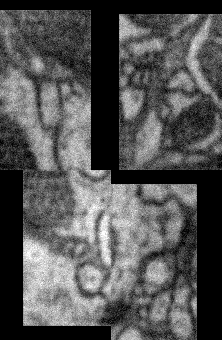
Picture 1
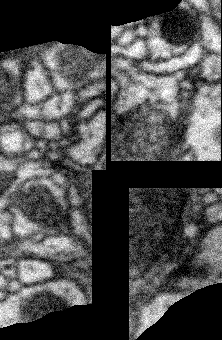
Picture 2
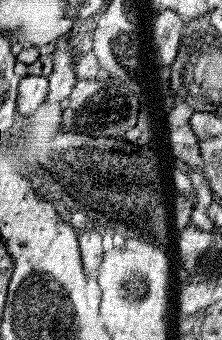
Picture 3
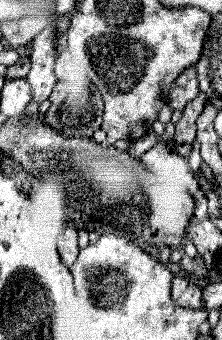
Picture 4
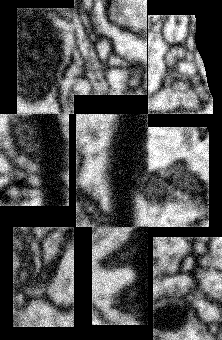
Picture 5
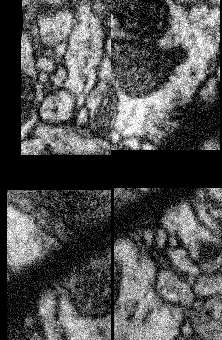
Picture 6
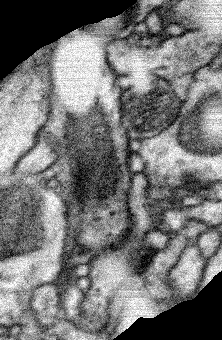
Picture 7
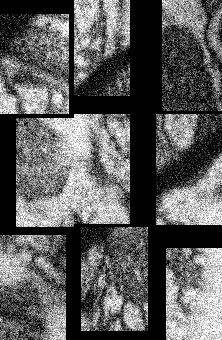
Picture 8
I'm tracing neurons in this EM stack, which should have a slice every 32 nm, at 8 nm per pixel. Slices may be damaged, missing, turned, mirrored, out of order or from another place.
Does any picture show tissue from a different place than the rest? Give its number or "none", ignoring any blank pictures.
none

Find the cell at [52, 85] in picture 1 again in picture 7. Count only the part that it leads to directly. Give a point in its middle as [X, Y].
[43, 155]

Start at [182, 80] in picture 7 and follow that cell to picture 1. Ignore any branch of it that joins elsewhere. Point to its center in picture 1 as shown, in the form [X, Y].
[182, 80]

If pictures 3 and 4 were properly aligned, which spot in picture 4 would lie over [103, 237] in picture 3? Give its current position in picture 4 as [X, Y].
[79, 237]

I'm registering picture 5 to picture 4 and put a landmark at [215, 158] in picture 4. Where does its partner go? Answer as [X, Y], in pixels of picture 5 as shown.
[86, 53]

